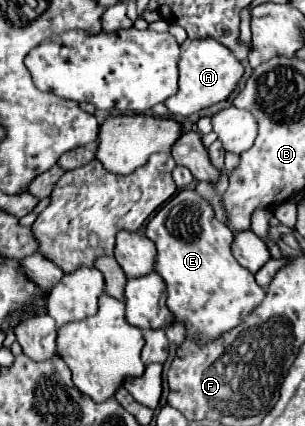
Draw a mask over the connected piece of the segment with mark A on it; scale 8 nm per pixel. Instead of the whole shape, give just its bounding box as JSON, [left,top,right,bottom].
[164,39,244,115]

